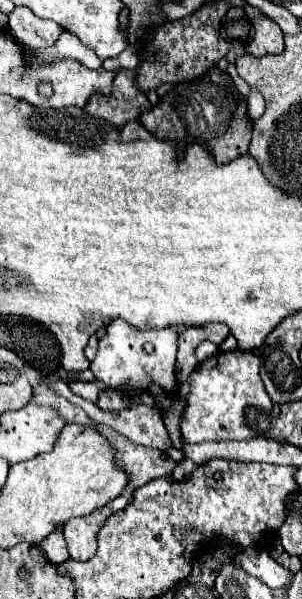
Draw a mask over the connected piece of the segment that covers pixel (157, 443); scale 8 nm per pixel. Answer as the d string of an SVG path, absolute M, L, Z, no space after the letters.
M61 378L53 382L53 388L65 398L69 398L73 404L81 406L95 422L115 428L119 434L127 436L131 442L153 446L153 448L173 448L173 442L169 440L161 414L159 410L155 410L155 406L137 406L133 410L123 408L117 412L103 412L89 400L73 394L71 388Z

